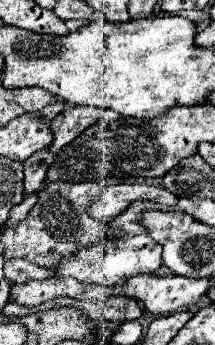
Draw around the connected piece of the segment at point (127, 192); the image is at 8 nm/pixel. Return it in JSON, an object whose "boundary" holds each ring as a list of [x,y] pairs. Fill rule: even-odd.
{"boundary":[[[106,185],[96,201],[90,203],[88,215],[102,221],[110,223],[120,211],[124,211],[132,201],[136,199],[150,199],[162,205],[174,205],[178,201],[178,195],[172,195],[164,187],[154,187],[154,185]]]}

